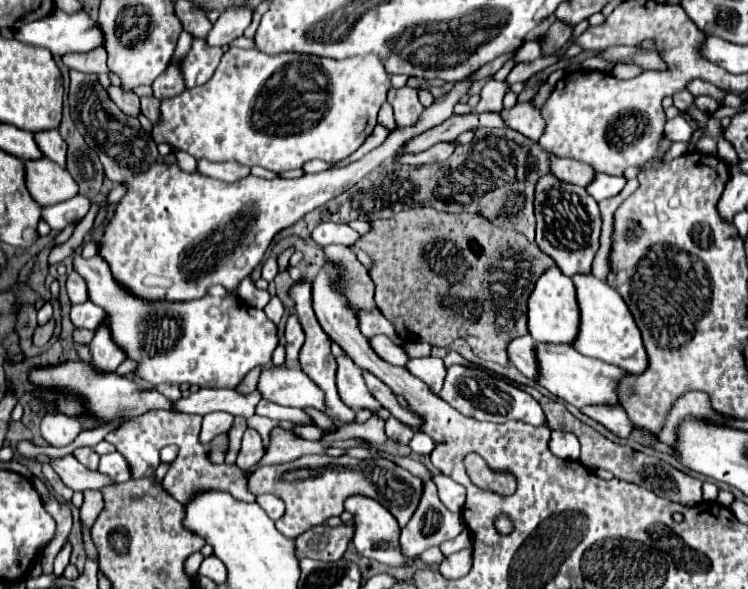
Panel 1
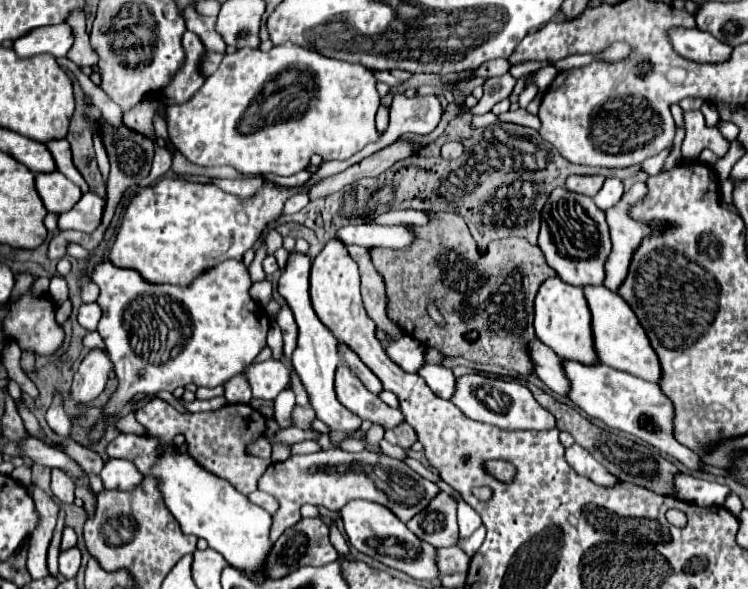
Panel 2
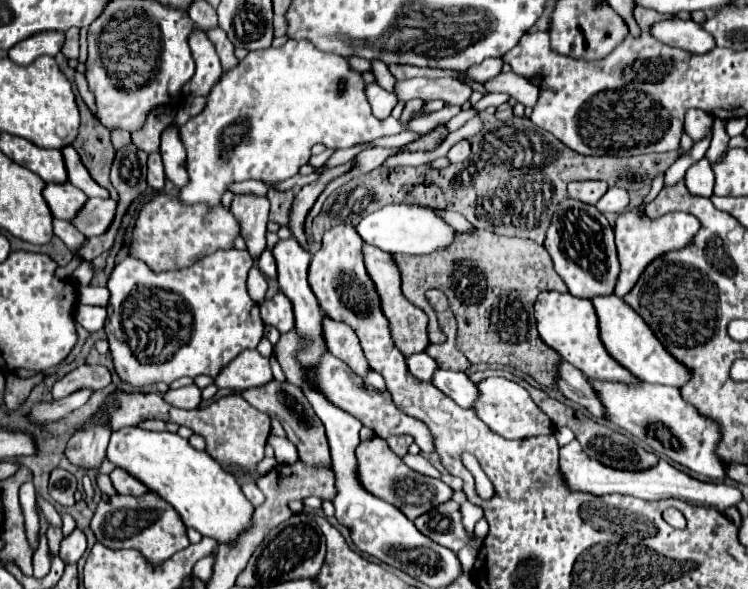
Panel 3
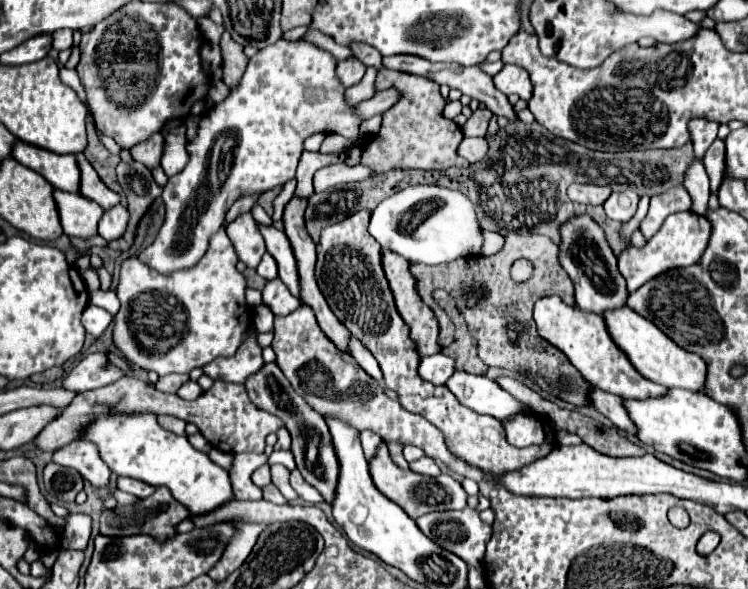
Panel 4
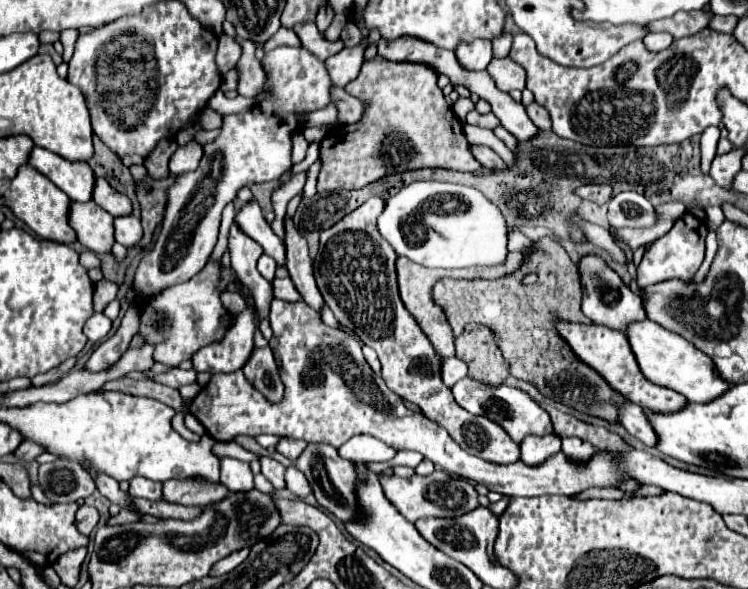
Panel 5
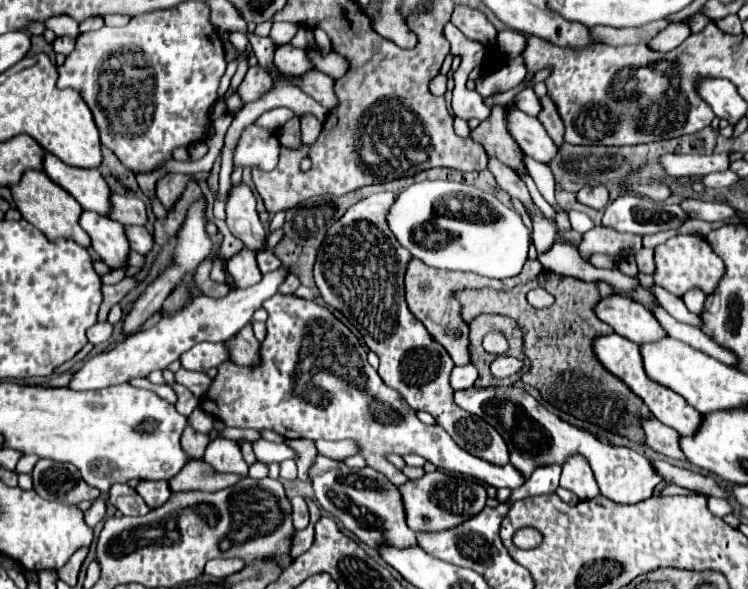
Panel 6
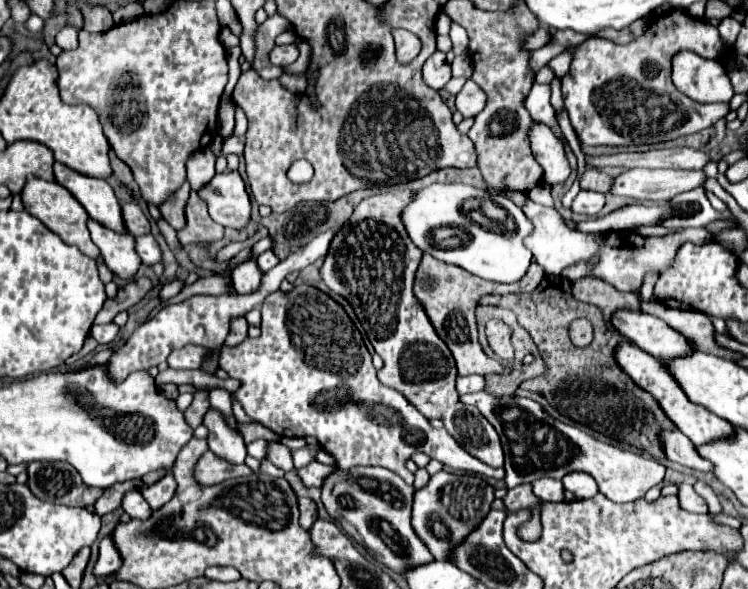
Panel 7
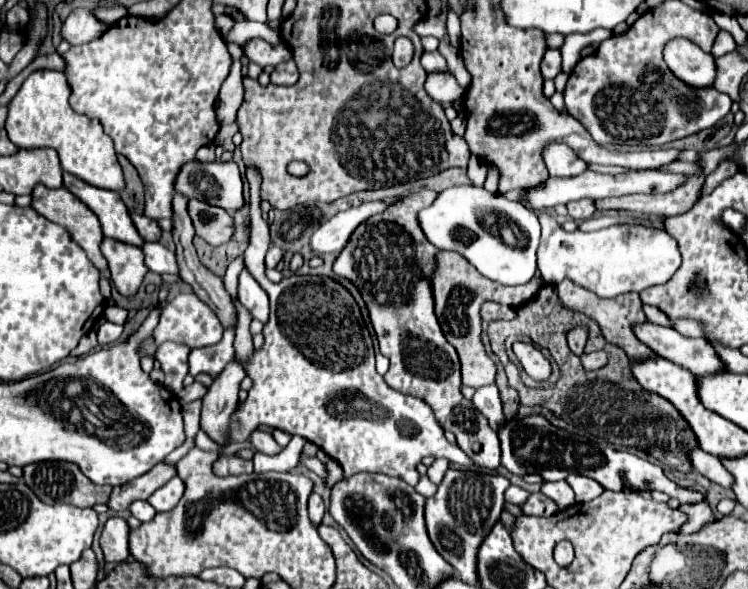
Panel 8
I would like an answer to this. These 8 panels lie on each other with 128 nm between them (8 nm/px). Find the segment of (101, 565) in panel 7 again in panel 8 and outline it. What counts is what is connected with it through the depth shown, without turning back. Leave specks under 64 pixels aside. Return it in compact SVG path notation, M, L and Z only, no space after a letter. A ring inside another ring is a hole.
M108 518L108 522L102 528L100 536L100 546L104 550L106 562L124 562L130 556L128 550L128 536L130 536L130 526L124 518Z

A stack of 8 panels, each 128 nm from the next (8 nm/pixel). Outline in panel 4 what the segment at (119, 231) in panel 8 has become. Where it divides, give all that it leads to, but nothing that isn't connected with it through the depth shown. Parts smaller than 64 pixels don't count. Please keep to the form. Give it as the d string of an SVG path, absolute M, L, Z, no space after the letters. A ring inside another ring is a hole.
M18 142L12 158L42 174L54 188L64 192L78 192L78 162L74 154L54 154L50 150Z

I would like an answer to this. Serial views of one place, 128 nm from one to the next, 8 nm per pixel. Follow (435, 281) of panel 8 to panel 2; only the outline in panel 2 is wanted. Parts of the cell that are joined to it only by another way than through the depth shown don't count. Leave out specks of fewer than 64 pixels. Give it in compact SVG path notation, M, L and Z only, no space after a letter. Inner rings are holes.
M348 246L350 256L358 262L360 266L360 276L362 276L362 298L364 298L364 308L368 316L376 322L376 326L388 336L388 342L402 338L402 330L386 318L386 288L382 282L382 276L378 270L374 270L374 264L370 262L370 252L368 248L362 246Z

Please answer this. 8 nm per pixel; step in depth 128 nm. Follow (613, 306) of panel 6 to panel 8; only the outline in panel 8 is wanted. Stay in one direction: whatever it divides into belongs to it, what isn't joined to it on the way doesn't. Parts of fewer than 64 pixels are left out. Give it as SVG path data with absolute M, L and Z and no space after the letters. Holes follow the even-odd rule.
M652 322L636 326L634 332L658 356L690 370L696 376L706 376L726 370L714 346L704 338L686 338L674 328L664 328Z

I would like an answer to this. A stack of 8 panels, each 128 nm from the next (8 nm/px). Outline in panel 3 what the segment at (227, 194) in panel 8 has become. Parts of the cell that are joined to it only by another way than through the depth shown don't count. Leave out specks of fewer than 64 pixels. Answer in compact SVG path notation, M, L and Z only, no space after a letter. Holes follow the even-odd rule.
M288 238L288 240L280 240L274 248L272 254L276 258L278 264L278 282L280 282L280 290L290 298L292 306L294 306L294 316L296 316L296 330L302 338L306 338L308 346L300 352L298 360L306 366L314 366L318 362L318 358L322 356L322 352L326 350L324 338L322 338L322 310L318 306L318 300L314 298L314 292L310 290L308 284L308 266L310 266L310 252L306 252L296 238Z

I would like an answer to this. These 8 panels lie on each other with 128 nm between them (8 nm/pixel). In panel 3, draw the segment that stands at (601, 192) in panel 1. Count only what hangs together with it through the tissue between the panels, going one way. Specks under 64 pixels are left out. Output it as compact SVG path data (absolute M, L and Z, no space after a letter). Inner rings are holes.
M608 188L608 192L600 198L596 208L600 212L622 214L622 212L628 210L628 202L630 202L630 196L628 196L628 192L624 188Z

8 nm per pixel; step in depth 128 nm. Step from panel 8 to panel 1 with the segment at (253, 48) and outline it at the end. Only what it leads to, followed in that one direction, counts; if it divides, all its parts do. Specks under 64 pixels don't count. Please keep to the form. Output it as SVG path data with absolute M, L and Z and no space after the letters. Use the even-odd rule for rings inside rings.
M230 48L224 52L214 76L180 96L162 100L162 120L154 124L152 138L156 144L168 142L188 152L196 160L238 162L244 166L262 166L274 172L302 168L304 162L320 158L338 162L356 152L376 126L376 114L384 104L390 86L382 62L376 56L356 56L346 60L318 58L310 54L262 54L258 50ZM50 410L42 418L42 436L52 446L68 446L82 432L82 426L66 414Z

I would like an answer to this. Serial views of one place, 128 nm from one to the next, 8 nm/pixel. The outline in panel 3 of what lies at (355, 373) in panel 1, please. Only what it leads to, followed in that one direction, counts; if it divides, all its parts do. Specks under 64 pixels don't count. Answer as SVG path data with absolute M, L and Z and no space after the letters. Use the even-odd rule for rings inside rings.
M296 330L282 334L280 340L278 340L278 344L274 346L274 354L276 354L276 358L288 382L298 386L298 388L302 388L304 384L312 384L312 386L314 386L320 394L324 394L334 406L338 406L338 408L342 408L344 412L356 416L364 426L368 426L370 430L374 430L374 434L380 436L380 438L390 438L390 436L408 434L408 436L414 438L414 442L420 446L420 450L422 450L424 454L434 452L434 438L432 438L432 434L430 434L430 430L428 430L426 424L422 424L418 418L410 418L408 414L404 414L402 410L398 410L398 408L394 406L392 398L386 398L386 396L382 396L382 394L370 390L370 388L366 388L364 384L356 382L356 376L354 376L352 368L350 368L346 362L342 362L340 358L332 356L330 352L324 352L322 358L320 358L320 362L318 362L316 366L312 366L312 368L302 366L302 364L298 362L298 354L302 352L302 348L304 348L304 340L298 336Z

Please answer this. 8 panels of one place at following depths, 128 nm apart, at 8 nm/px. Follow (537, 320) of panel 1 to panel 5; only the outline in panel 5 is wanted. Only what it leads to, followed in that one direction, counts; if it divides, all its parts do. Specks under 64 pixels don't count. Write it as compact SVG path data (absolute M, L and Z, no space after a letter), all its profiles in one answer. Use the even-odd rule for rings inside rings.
M558 322L558 332L562 334L562 338L570 344L574 354L584 364L592 366L600 376L604 376L604 380L614 390L618 390L630 402L638 402L638 406L642 406L646 410L658 410L658 414L674 414L674 410L682 410L682 406L686 406L688 400L682 398L682 394L678 394L670 388L650 384L644 378L644 374L640 372L640 366L632 354L628 338L622 332L610 330L610 328L600 326L600 324L586 326L586 324L568 324L568 322Z

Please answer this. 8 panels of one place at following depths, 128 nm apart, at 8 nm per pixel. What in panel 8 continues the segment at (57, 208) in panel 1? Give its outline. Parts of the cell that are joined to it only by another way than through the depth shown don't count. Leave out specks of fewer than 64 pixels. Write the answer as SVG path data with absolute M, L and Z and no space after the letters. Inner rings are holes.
M146 242L142 246L144 256L146 256L146 266L148 270L156 274L174 274L178 276L178 262L176 254L164 248L160 242Z

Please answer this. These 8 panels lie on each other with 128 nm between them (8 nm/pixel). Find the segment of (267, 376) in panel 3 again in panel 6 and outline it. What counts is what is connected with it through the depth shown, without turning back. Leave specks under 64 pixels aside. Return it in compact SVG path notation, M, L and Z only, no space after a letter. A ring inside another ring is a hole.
M200 342L200 344L192 346L188 352L184 352L180 358L182 368L200 370L200 372L208 372L212 366L218 366L224 360L228 360L226 346L212 344L212 342Z

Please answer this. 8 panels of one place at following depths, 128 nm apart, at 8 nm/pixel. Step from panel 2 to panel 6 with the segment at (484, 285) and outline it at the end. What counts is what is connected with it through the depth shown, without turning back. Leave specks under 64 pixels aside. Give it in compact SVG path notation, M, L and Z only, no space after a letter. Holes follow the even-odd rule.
M542 272L534 280L534 284L542 286L556 298L556 302L550 308L538 310L528 304L526 292L532 288L532 282L504 292L490 288L462 290L456 294L456 298L462 302L462 316L466 322L470 322L474 316L482 312L498 312L516 320L516 324L524 332L524 352L532 362L530 370L522 376L522 382L538 388L548 404L578 420L586 420L588 424L594 424L602 430L644 444L640 424L642 418L652 418L648 406L628 386L624 386L620 378L606 372L592 348L592 342L598 336L614 334L614 330L610 330L610 326L600 322L600 318L594 314L594 306L600 300L596 284L582 282L570 276L560 276L554 272Z

